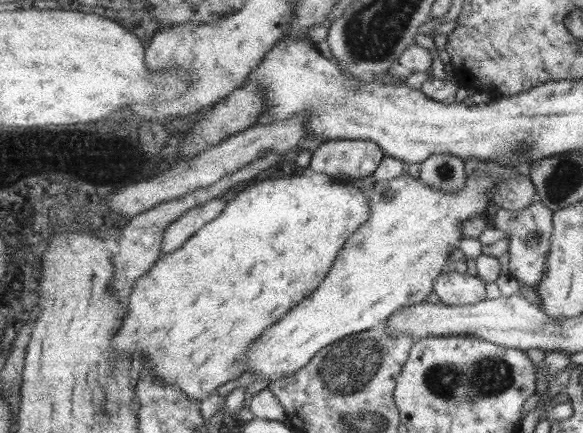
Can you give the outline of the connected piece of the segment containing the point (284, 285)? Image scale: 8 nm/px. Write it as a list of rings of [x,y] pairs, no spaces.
[[[307,172],[276,181],[268,179],[252,185],[252,189],[238,191],[238,195],[230,197],[226,211],[194,234],[176,253],[163,253],[154,269],[138,279],[130,299],[132,311],[115,339],[116,357],[118,349],[132,349],[132,353],[142,349],[142,361],[154,357],[152,364],[165,385],[180,387],[193,401],[211,397],[218,387],[240,379],[249,370],[248,352],[252,344],[268,332],[268,327],[284,319],[284,313],[290,313],[290,309],[324,283],[348,240],[371,217],[372,195],[362,187],[352,182],[333,183]]]

